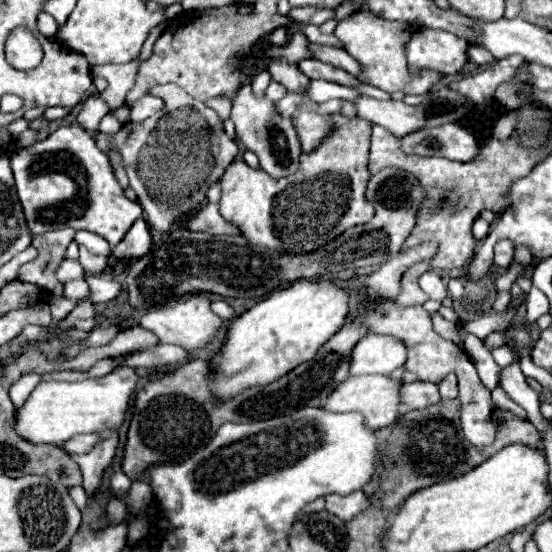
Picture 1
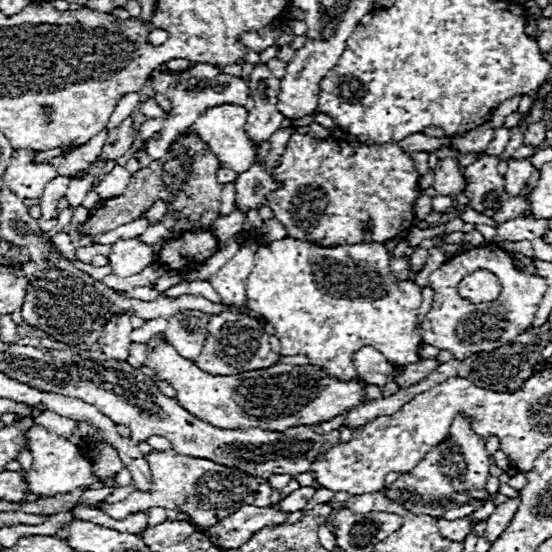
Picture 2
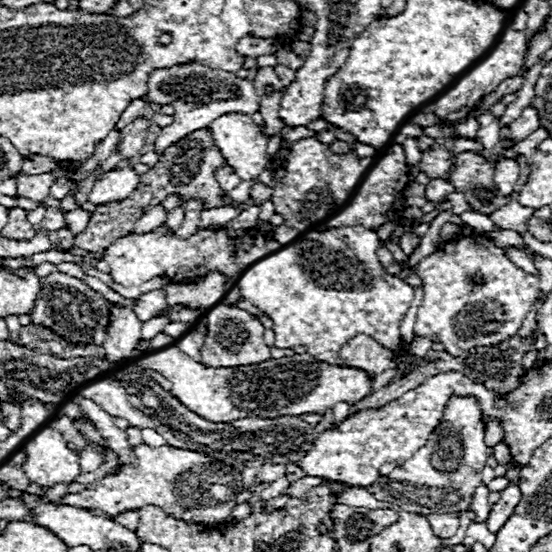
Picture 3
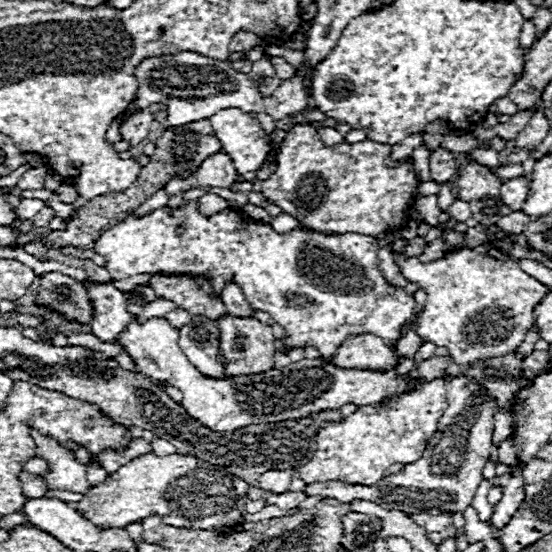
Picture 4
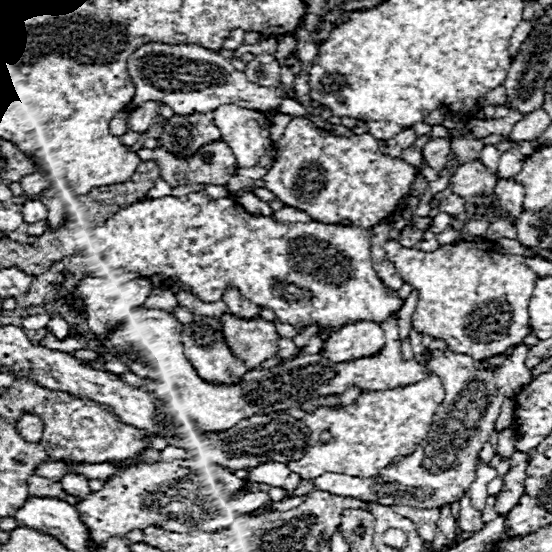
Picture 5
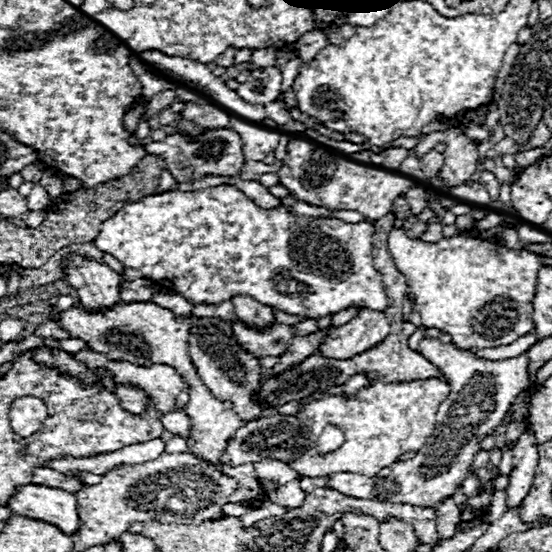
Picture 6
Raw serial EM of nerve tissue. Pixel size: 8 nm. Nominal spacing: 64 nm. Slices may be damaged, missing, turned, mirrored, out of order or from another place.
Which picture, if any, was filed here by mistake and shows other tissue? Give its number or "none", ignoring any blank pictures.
1

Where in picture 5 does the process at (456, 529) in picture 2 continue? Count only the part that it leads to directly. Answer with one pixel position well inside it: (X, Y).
(426, 520)

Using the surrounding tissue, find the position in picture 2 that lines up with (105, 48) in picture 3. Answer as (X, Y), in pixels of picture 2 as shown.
(102, 44)

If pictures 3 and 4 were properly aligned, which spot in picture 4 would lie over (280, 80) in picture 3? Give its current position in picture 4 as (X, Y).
(274, 73)

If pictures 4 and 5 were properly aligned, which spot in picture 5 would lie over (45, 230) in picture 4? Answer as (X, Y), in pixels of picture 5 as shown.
(47, 235)

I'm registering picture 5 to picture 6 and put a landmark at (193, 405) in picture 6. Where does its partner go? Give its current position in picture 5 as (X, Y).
(187, 404)

